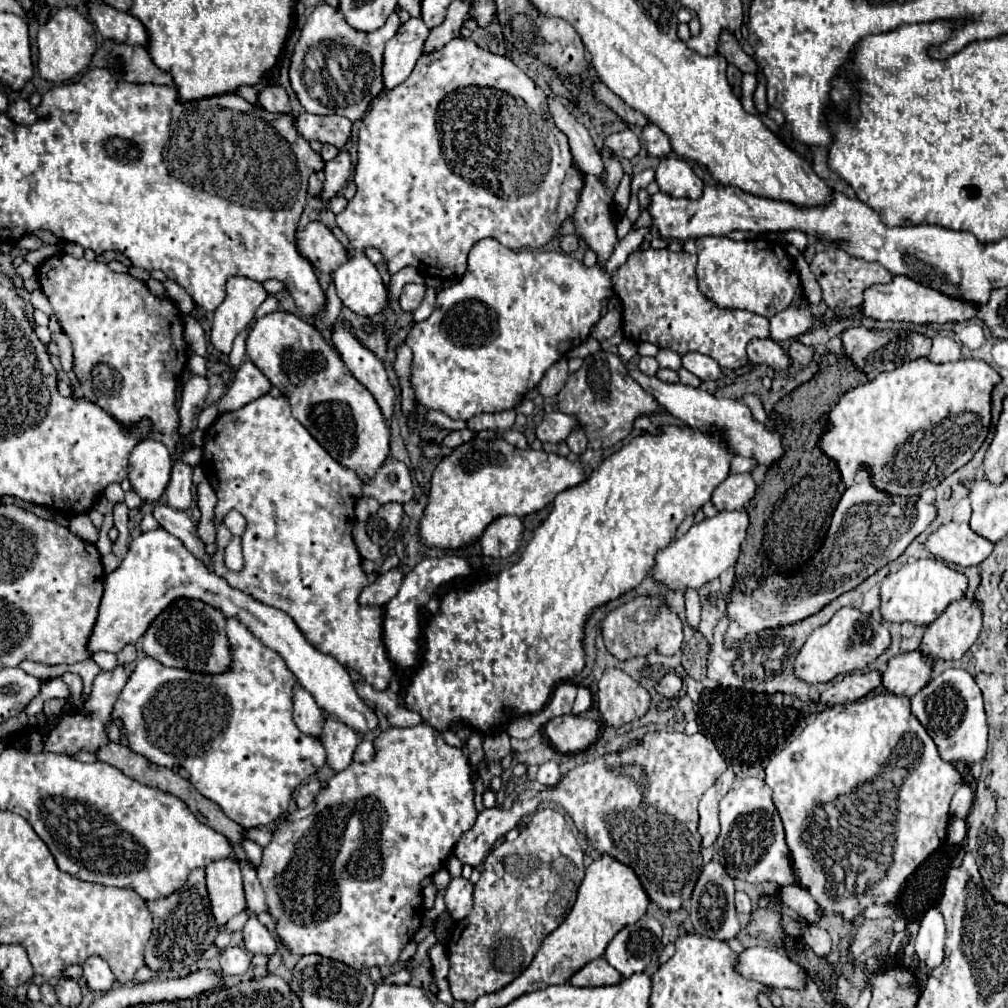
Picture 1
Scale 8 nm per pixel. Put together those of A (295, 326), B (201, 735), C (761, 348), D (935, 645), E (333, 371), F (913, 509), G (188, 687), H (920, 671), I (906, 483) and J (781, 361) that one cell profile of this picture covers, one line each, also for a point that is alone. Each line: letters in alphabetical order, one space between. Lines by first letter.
A E
B G
C J
D
F
H
I

